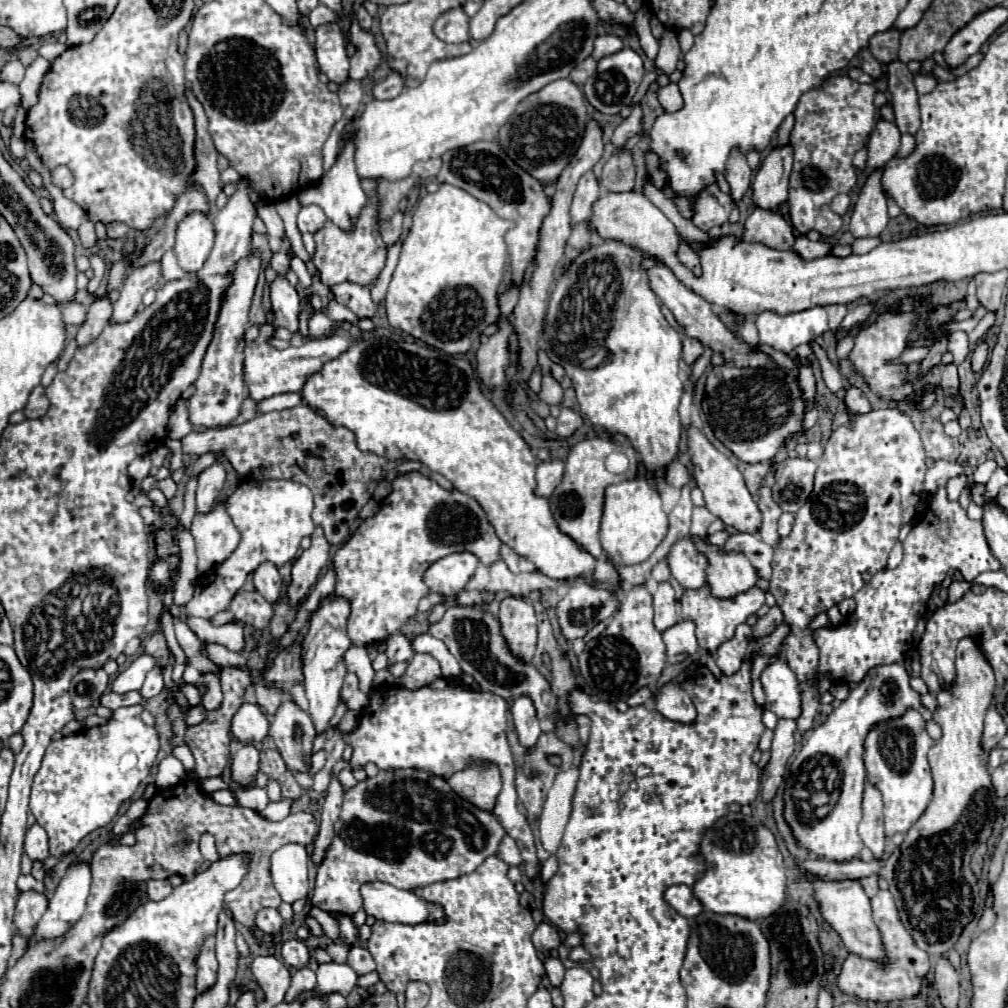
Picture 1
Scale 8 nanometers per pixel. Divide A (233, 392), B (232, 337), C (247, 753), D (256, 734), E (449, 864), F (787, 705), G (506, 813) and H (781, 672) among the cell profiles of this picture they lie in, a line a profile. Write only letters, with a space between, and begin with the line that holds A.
A B
C
D
E
F H
G

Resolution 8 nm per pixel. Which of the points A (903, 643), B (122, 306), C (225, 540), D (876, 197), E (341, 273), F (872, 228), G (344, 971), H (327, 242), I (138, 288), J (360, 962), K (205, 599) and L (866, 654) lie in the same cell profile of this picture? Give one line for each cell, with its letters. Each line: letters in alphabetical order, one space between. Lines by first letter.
A L
B I
C
D F
E H
G
J
K

